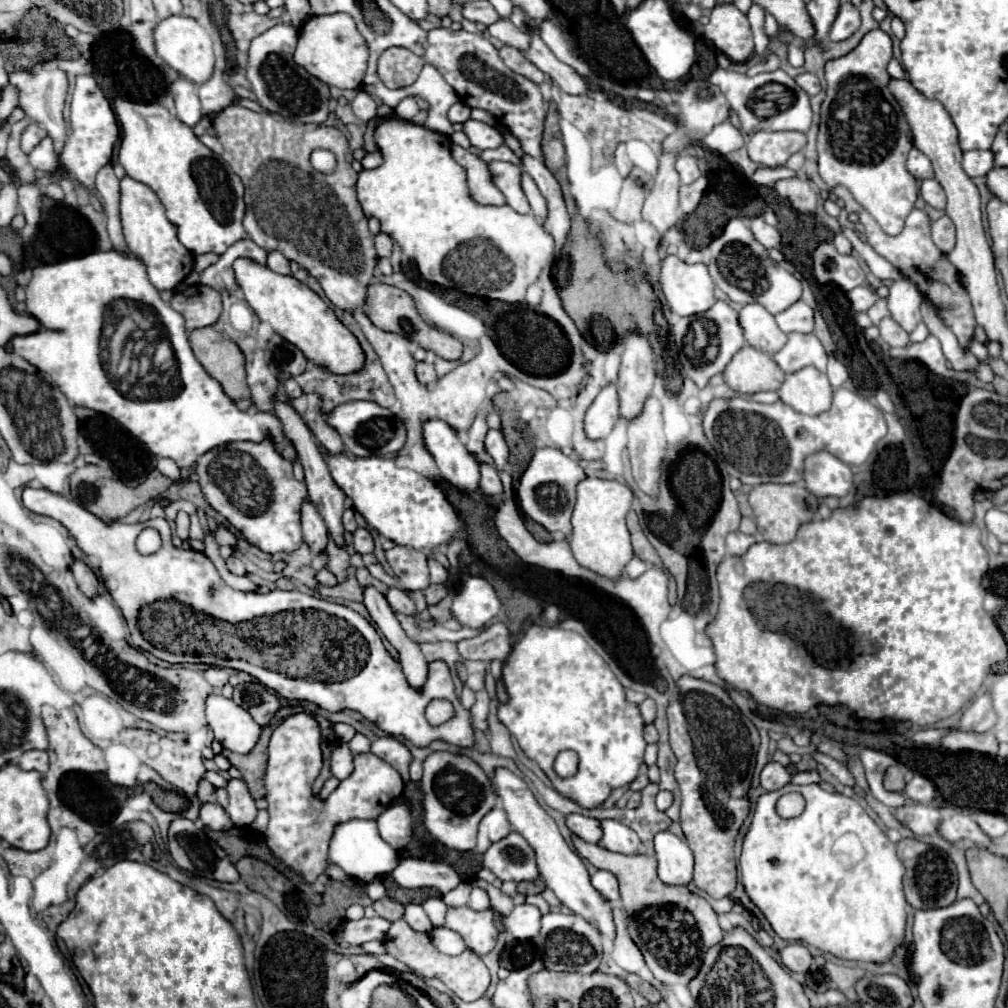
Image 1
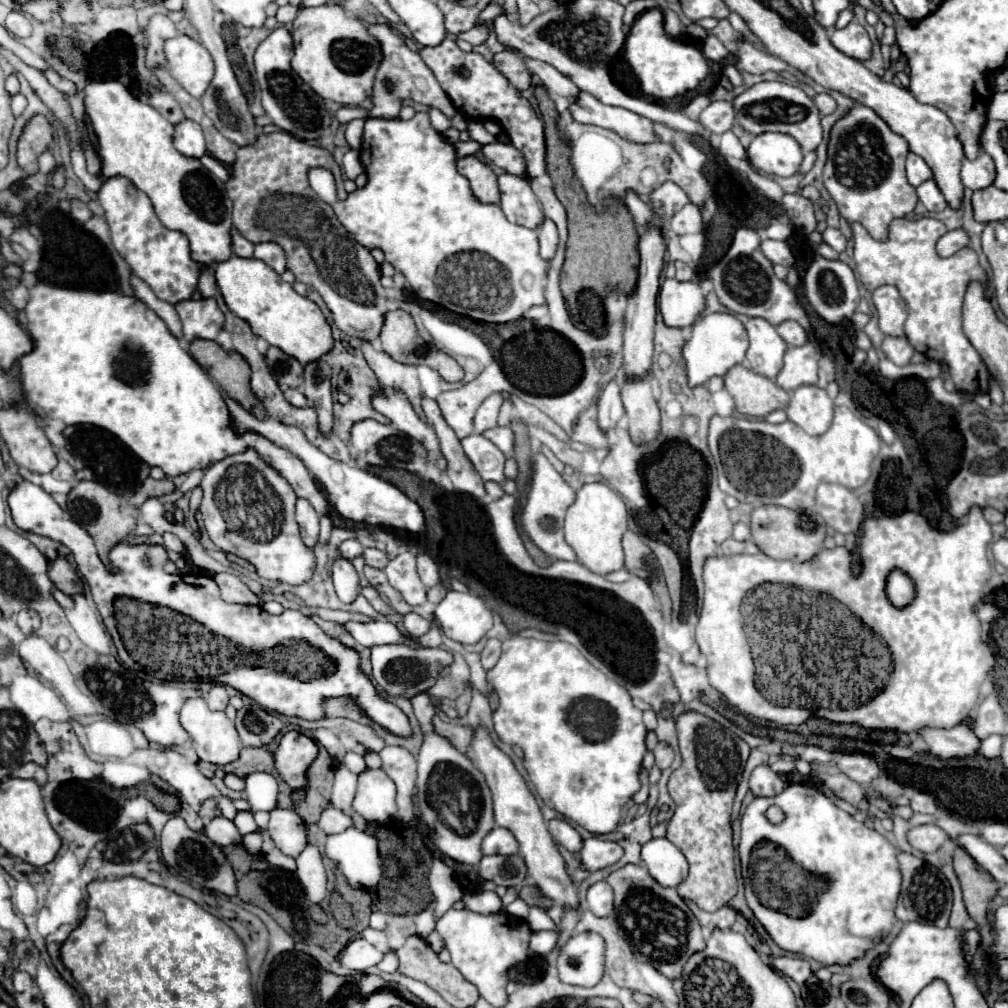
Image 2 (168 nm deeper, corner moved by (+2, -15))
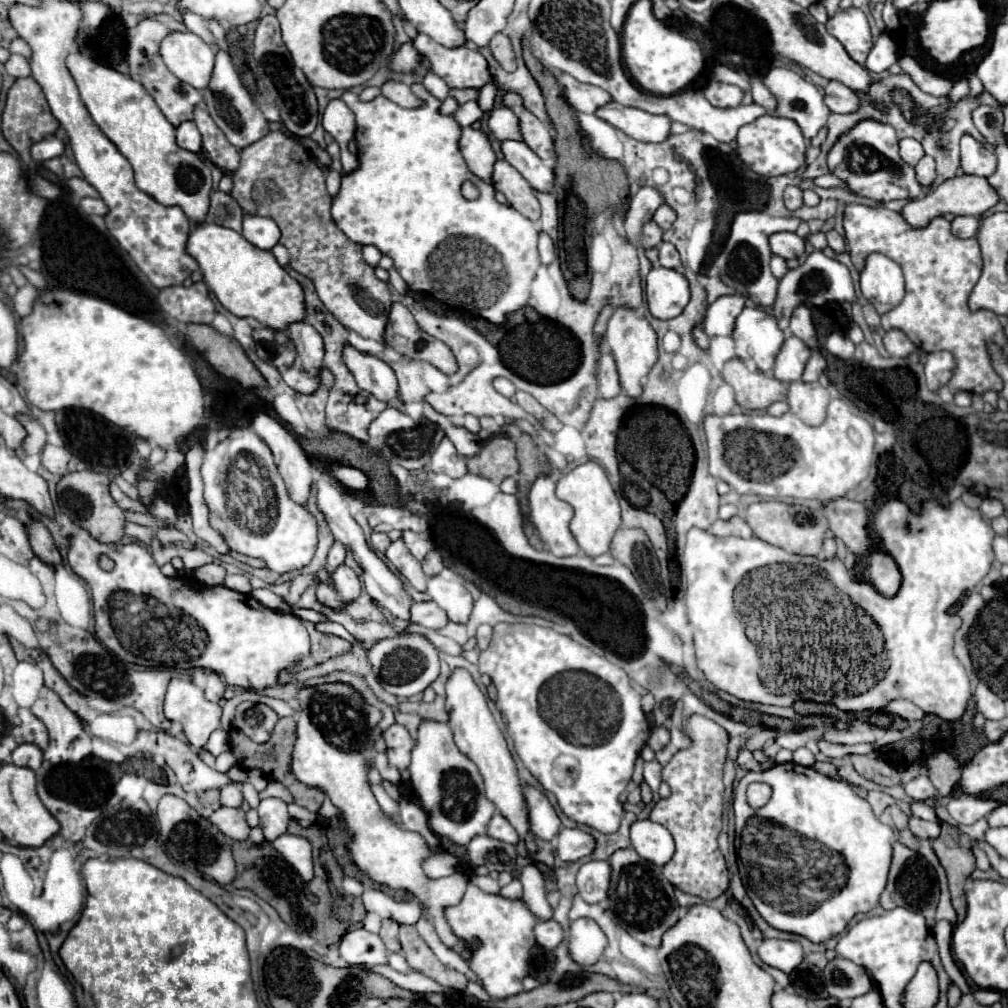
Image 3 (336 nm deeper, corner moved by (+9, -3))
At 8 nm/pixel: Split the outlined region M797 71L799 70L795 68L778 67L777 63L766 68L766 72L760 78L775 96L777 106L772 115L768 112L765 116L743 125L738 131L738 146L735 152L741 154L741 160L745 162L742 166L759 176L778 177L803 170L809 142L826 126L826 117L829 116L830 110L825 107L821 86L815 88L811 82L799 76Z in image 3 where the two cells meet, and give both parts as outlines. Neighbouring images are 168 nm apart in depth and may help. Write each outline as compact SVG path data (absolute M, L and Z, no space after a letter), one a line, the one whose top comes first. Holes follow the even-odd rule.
M774 63L766 68L766 72L760 78L777 100L777 106L775 106L772 116L793 120L801 130L802 136L810 142L817 132L826 126L826 117L829 116L830 110L825 107L821 86L815 88L811 82L807 82L803 76L799 76L797 71L799 70L795 68L778 67L777 63Z
M769 112L765 116L743 125L736 137L738 144L735 152L741 154L742 164L762 177L778 177L780 175L794 174L803 170L805 166L806 149L809 141L802 136L801 130L793 120L772 116Z

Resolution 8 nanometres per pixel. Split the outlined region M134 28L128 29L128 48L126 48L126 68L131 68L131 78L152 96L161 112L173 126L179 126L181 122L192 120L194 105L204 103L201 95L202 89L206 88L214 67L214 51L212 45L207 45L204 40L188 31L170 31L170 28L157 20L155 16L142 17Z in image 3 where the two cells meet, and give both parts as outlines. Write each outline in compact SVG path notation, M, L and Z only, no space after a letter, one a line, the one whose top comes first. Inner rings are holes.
M153 15L148 18L142 18L143 20L139 24L127 31L126 68L127 70L131 68L131 78L136 80L138 84L143 85L143 88L152 96L161 112L167 117L167 120L173 126L179 126L181 122L192 120L194 105L202 105L204 103L201 91L179 80L177 76L173 75L173 72L170 72L162 60L160 45L163 38L170 34L170 28Z
M170 31L160 45L162 60L170 72L173 72L173 75L182 82L200 91L209 84L214 67L214 51L215 48L212 45L207 45L200 36L188 31Z

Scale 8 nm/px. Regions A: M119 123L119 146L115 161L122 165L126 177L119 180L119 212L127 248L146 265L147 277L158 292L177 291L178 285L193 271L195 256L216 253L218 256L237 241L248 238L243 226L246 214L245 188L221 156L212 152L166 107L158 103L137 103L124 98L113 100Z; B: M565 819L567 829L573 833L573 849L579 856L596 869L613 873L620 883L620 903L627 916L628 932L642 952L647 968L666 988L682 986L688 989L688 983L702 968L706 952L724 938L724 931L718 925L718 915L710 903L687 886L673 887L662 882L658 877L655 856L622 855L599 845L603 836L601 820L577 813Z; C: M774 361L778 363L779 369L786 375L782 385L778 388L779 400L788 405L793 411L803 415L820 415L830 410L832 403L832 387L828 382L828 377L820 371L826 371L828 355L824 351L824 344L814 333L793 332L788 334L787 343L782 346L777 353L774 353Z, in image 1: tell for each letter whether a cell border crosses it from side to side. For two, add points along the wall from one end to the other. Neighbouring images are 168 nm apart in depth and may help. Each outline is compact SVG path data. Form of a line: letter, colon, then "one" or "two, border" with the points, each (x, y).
A: two, border (126, 176), (153, 190), (164, 207), (165, 216), (175, 227), (177, 238), (195, 255)
B: two, border (573, 835), (580, 836), (588, 842), (598, 844)
C: two, border (820, 370), (813, 365), (808, 365), (790, 373)

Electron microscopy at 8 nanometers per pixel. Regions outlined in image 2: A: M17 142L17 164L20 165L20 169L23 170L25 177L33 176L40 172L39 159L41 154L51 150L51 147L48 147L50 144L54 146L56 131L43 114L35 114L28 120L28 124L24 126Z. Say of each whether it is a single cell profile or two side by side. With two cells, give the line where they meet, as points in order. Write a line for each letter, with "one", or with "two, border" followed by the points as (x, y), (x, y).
A: one

